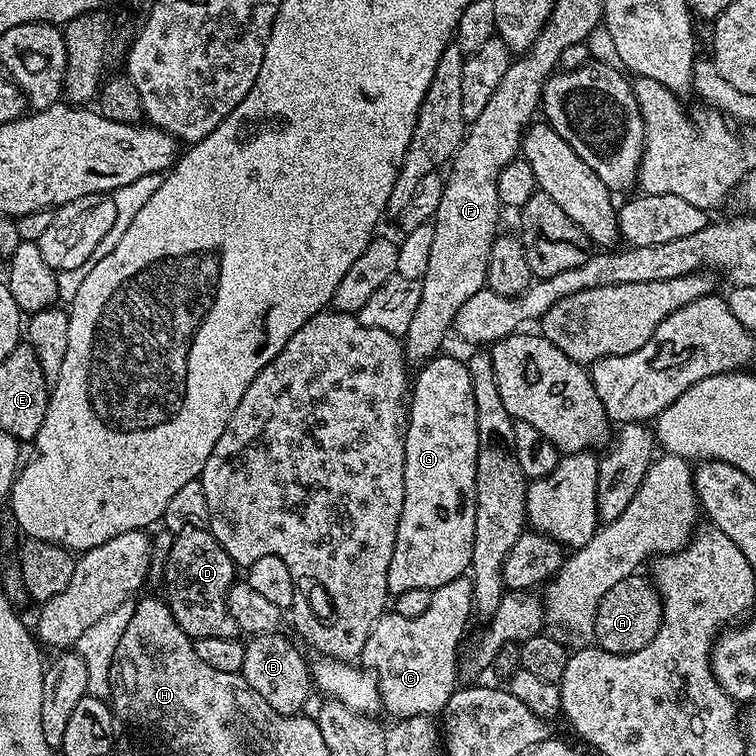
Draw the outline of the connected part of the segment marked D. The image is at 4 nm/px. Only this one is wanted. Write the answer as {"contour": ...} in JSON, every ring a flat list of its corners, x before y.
{"contour":[[187,528,175,533,173,546,168,557,164,559,162,580,168,587,166,603,172,609,174,618,182,626,182,630,196,642,206,642,210,638,237,638,241,635,240,627,230,618,228,609,228,591,232,584,237,583,238,565,222,550,222,546,212,536,208,528]]}

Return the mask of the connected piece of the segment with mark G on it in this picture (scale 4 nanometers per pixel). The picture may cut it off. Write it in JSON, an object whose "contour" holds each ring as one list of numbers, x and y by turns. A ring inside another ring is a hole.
{"contour":[[437,354,427,361,410,384,404,434,404,501,388,571,388,591,392,594,419,588,441,588,465,575,472,562,478,454,474,386,470,386,467,363,444,355]]}

